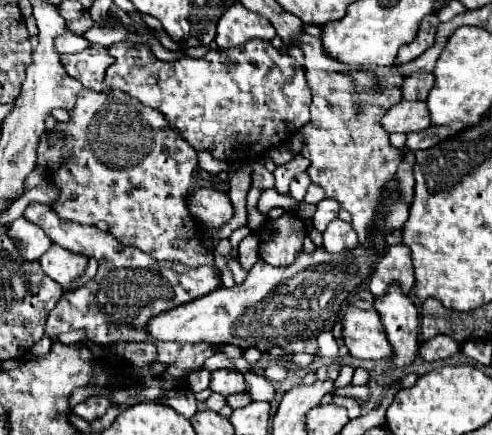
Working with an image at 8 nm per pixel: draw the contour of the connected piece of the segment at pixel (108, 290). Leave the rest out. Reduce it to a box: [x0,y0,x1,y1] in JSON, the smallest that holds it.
[23,203,221,349]

